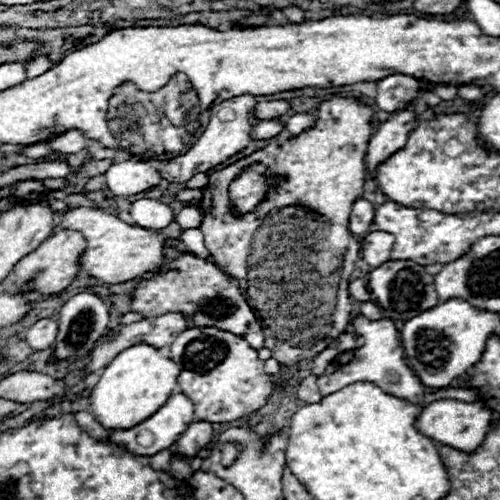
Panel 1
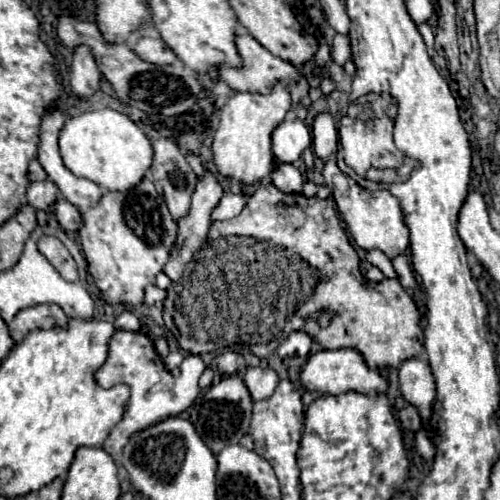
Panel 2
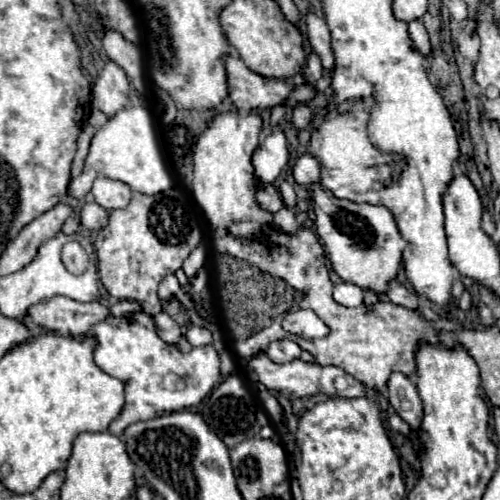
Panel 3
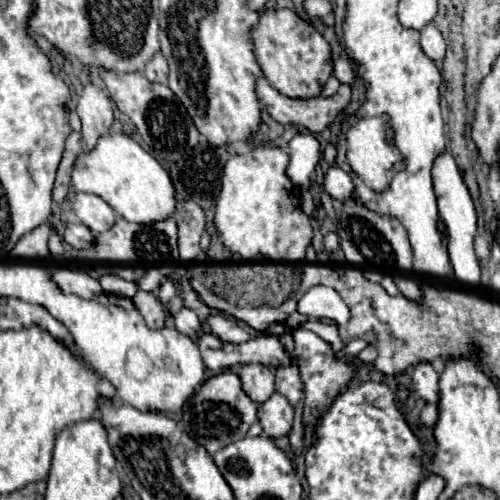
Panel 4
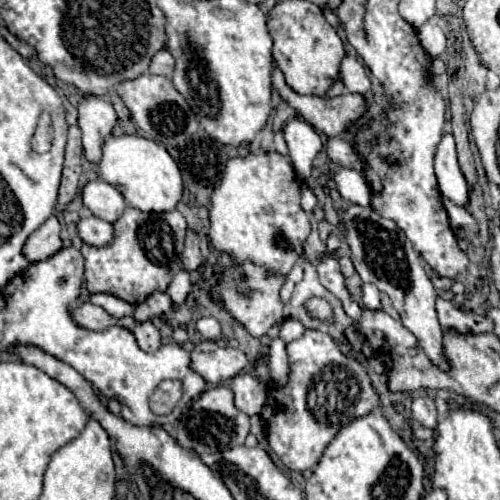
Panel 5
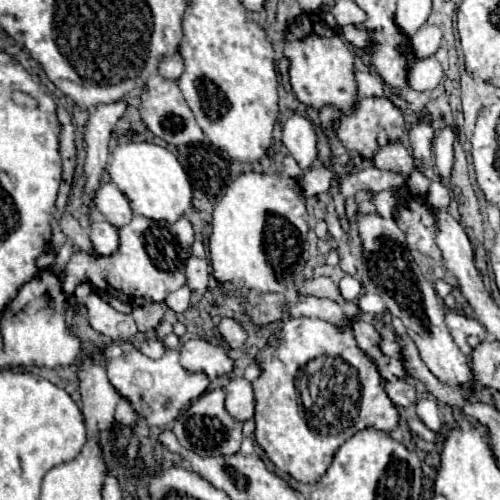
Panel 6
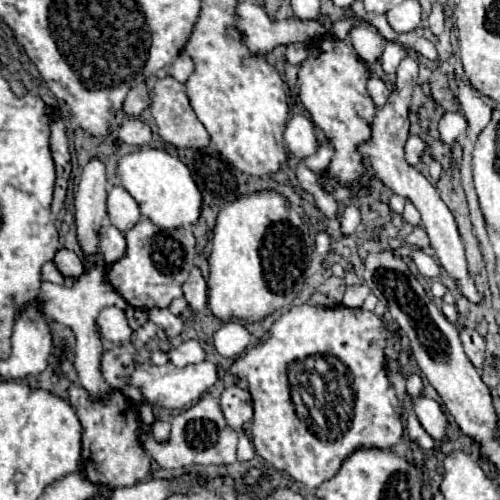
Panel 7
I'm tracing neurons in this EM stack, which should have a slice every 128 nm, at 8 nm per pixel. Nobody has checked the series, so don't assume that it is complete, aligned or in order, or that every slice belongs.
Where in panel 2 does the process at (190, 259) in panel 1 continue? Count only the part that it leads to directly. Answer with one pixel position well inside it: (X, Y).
(192, 231)

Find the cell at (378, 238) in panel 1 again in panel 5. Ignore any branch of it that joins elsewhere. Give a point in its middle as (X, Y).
(251, 394)

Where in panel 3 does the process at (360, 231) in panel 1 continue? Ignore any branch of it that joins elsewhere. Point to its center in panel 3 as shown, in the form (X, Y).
(283, 351)

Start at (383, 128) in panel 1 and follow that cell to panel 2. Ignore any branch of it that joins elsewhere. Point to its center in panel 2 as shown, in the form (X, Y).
(335, 372)

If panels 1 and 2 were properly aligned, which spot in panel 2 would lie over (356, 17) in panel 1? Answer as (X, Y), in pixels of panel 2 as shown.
(492, 331)

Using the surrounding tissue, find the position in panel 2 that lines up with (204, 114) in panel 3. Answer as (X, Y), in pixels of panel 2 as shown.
(229, 103)

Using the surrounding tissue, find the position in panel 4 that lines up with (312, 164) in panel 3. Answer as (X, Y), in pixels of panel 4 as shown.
(332, 166)

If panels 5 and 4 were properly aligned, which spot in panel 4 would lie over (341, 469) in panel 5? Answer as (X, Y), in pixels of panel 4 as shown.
(343, 450)

